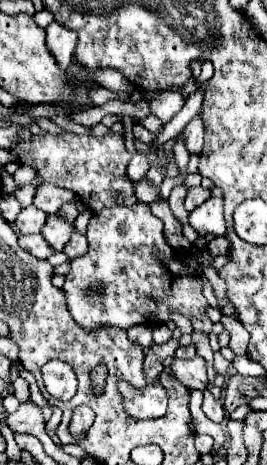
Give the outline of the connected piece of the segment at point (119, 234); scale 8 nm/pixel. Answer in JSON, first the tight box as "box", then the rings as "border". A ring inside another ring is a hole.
{"box":[63,204,209,332],"border":[[[147,204],[103,208],[103,212],[93,214],[87,226],[87,240],[89,252],[71,260],[71,270],[63,284],[71,316],[87,332],[99,332],[111,326],[129,330],[139,324],[153,324],[155,320],[151,318],[167,324],[171,312],[179,312],[187,318],[201,318],[207,312],[209,304],[203,296],[203,276],[185,262],[185,256],[175,254],[175,250],[165,242],[163,222],[149,212]]]}

